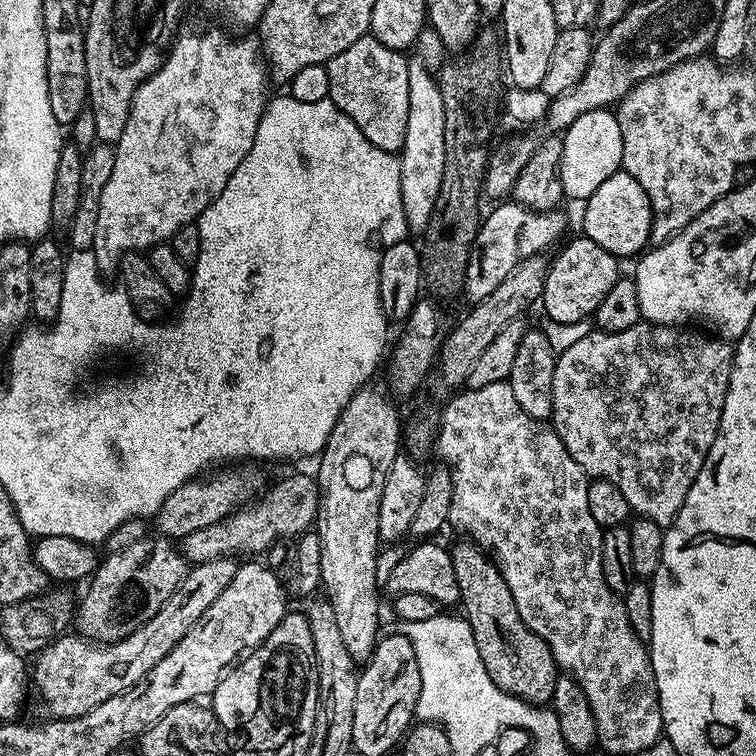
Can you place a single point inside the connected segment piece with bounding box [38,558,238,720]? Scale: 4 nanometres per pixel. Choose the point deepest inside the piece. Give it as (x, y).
(75, 675)

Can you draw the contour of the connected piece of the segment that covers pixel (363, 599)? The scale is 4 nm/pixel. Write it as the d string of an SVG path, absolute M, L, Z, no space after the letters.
M365 386L355 392L350 402L342 410L334 430L328 435L328 443L319 457L320 460L320 500L318 496L318 535L322 546L322 570L320 581L328 587L326 598L338 614L338 631L346 641L346 650L358 662L368 662L376 651L376 645L382 635L380 629L380 588L382 592L381 570L376 555L381 547L378 530L378 506L382 502L382 486L390 466L402 452L402 420L396 417L392 404L384 396L371 392Z

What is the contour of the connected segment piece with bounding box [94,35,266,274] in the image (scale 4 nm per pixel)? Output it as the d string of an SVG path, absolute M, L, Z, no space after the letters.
M184 36L173 43L164 64L153 76L142 84L134 94L134 102L130 106L130 118L126 118L126 126L122 130L122 138L115 141L114 170L111 171L110 180L106 182L102 190L100 205L98 206L97 234L94 251L96 253L96 267L101 273L108 274L120 264L120 256L127 252L147 253L149 250L171 241L172 236L179 228L193 223L209 206L222 194L230 174L238 170L242 158L250 150L254 140L254 134L258 130L258 122L263 118L266 111L266 95L264 96L264 76L260 73L260 68L248 56L232 56L232 48L228 44L223 44L220 40L208 36L203 40L200 36Z

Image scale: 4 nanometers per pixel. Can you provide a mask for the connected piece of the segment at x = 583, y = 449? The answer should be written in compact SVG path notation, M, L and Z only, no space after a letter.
M641 322L630 326L630 330L622 330L621 332L594 330L586 338L574 342L574 346L570 346L565 352L557 355L554 382L552 383L550 420L556 433L562 438L570 458L574 458L574 462L578 462L578 466L582 466L582 470L588 473L589 477L614 482L622 490L622 498L626 498L628 507L633 513L646 516L661 526L671 524L672 519L678 514L682 502L686 502L686 494L690 490L690 486L694 486L694 478L698 478L698 470L702 470L706 454L719 433L722 406L726 402L726 390L730 382L732 353L734 351L733 345L727 340L719 339L712 334L701 334L696 330L683 332L682 329L683 327L680 326Z

